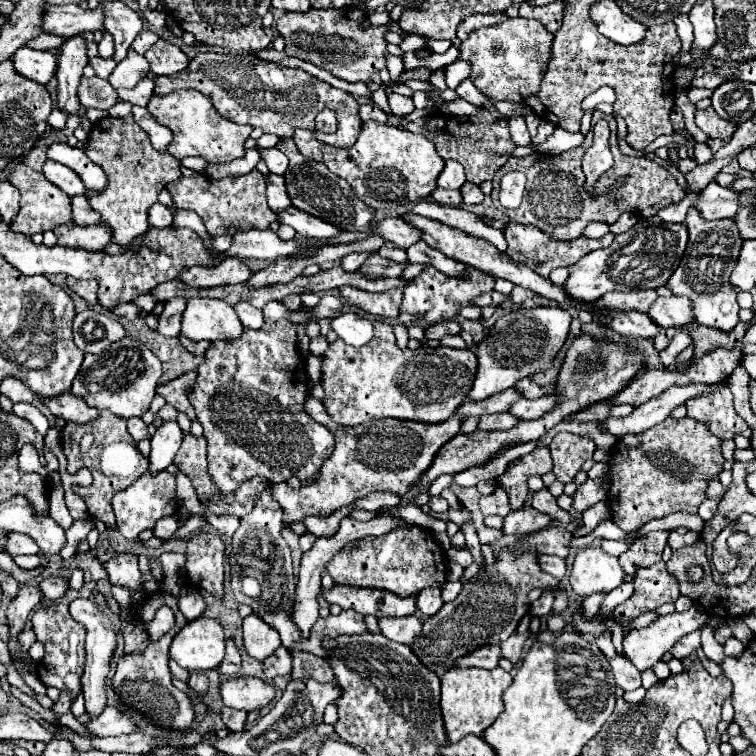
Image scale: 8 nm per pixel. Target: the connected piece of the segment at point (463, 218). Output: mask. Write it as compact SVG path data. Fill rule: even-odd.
M418 202L414 206L416 214L420 216L426 216L430 220L438 220L446 226L452 226L452 228L460 228L462 232L466 234L474 234L474 236L480 236L492 243L498 251L504 255L507 249L507 242L504 237L504 233L501 230L494 230L494 228L488 228L486 224L480 222L480 218L464 208L452 208L452 206L440 206L436 202ZM496 234L501 234L501 237L494 237Z

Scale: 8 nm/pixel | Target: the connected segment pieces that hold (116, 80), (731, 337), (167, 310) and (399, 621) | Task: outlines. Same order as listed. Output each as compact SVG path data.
M129 49L126 60L122 60L114 68L108 80L114 88L134 88L142 78L148 76L148 72L150 72L150 62Z
M690 322L686 326L680 326L684 328L692 340L694 340L694 356L692 356L692 362L698 360L700 356L704 356L708 350L712 348L734 348L734 346L740 346L742 344L742 336L746 334L744 328L748 328L748 324L738 324L732 332L722 332L722 330L714 330L714 328L708 328L708 326L700 326L698 322Z
M180 298L166 300L156 332L160 332L162 336L178 336L180 334L180 320L184 314L184 304L186 302Z
M404 616L404 618L384 618L378 620L380 634L384 634L388 640L410 644L422 630L422 622L416 616Z

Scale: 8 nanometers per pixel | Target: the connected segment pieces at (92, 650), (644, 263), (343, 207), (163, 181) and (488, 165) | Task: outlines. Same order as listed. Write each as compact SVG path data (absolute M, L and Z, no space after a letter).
M76 598L70 602L70 614L76 622L82 622L86 626L86 668L82 676L82 694L86 700L86 712L90 718L96 718L100 710L106 708L106 680L110 670L110 660L114 656L114 650L118 646L114 624L108 618L106 610L102 610L94 600L88 598Z
M658 216L638 220L634 228L630 228L624 234L618 234L608 248L594 250L586 254L580 262L572 264L564 288L576 300L594 302L610 290L632 292L642 288L666 286L668 278L680 264L680 258L686 250L686 242L688 242L688 228L684 222L668 224Z
M282 138L276 146L290 158L290 166L288 166L288 172L284 174L284 180L286 180L286 192L290 196L294 208L308 212L308 214L340 228L342 232L368 232L368 224L374 220L374 210L368 208L364 202L360 202L354 196L354 192L346 180L332 174L322 162L304 158L300 154L300 150L296 148L296 144L292 142L292 138Z
M108 116L94 122L84 152L106 172L108 178L108 188L104 188L104 192L98 196L86 196L88 204L100 214L100 222L112 230L116 244L130 244L136 236L142 236L150 228L148 208L158 202L162 188L182 176L180 162L176 162L176 158L168 152L156 150L150 144L148 132L144 132L132 116Z
M464 80L458 88L456 94L464 100L468 100L470 104L478 106L480 112L470 116L470 118L454 118L454 116L444 116L444 114L430 114L426 118L408 122L404 128L414 132L414 134L430 134L438 156L442 156L444 160L452 158L456 162L460 162L466 170L466 180L472 184L482 184L486 180L492 180L494 174L512 158L512 150L516 148L516 144L510 138L508 132L508 118L502 116L492 104L490 100L472 84L472 80Z

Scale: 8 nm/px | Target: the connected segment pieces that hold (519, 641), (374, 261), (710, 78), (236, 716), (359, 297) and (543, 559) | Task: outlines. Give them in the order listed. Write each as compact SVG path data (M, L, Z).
M512 634L506 642L502 642L502 652L504 652L504 658L508 658L512 664L518 664L520 658L522 658L522 646L526 642L528 634Z
M374 254L360 266L360 272L364 272L364 276L368 276L368 278L380 278L380 276L400 278L402 272L406 270L406 266L408 266L408 262L398 264L398 262L392 262L392 260L386 260L386 258Z
M704 74L704 76L696 76L692 80L692 86L694 88L708 88L708 90L714 90L716 86L720 86L724 82L724 78L716 76L716 74Z
M222 706L222 710L220 710L220 718L222 718L222 722L224 722L232 732L244 730L246 712L240 712L240 710L232 710L232 708L228 708L228 706Z
M344 286L338 288L340 290L340 298L344 298L350 306L356 306L364 312L376 314L376 316L384 316L384 318L396 318L398 316L398 308L402 302L402 288L394 288L382 294L372 294L372 292L364 292L360 288L352 288L352 286Z
M540 556L540 568L548 574L552 574L554 578L562 580L566 574L566 560L556 558L556 556Z

